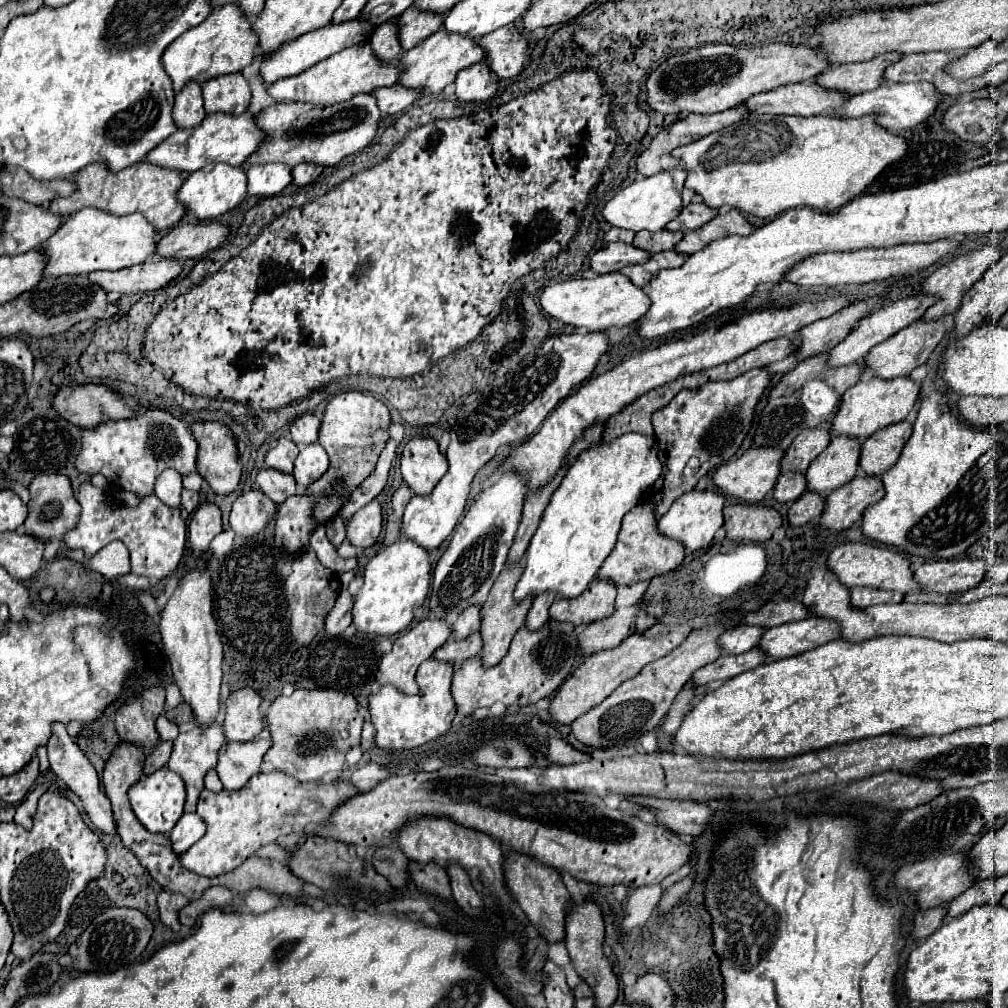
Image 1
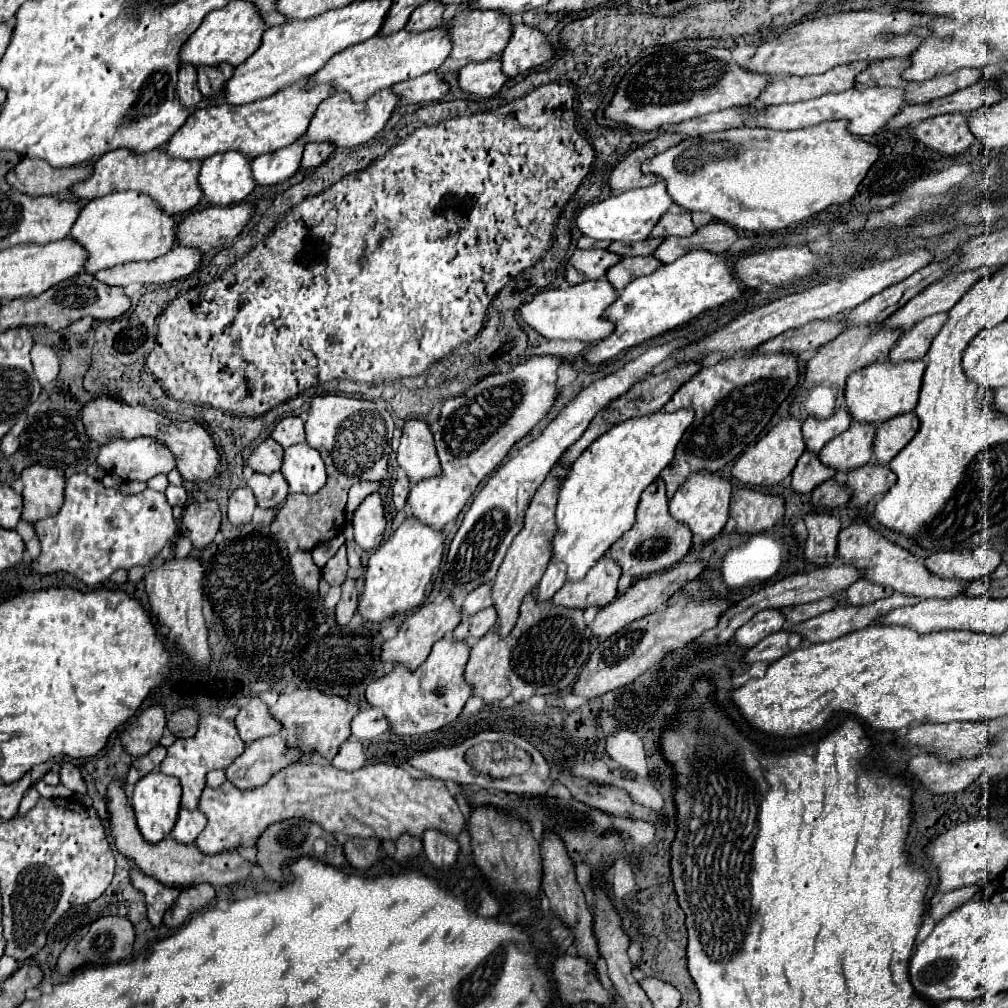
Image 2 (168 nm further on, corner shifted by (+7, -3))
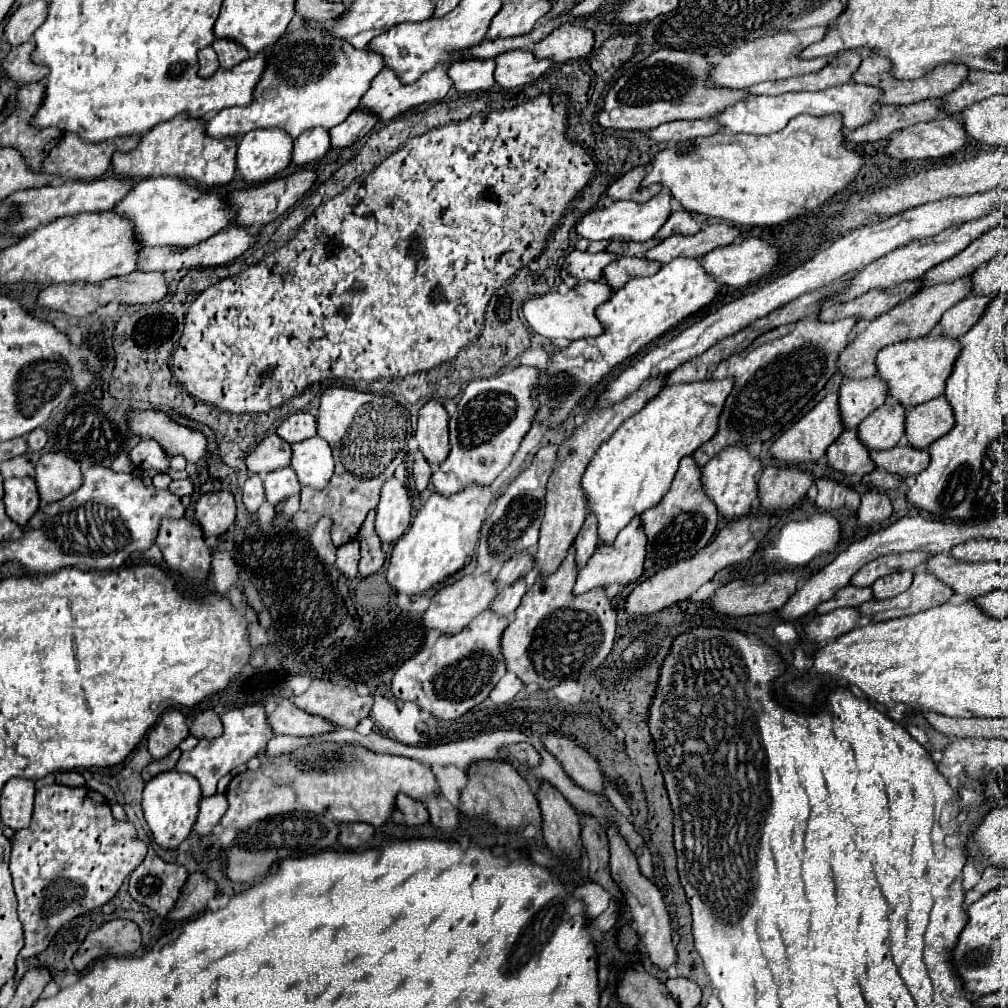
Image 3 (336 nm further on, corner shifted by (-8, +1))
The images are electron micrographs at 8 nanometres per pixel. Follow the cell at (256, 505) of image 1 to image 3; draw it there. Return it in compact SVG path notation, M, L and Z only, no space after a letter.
M251 475L243 485L243 505L249 513L255 513L265 501L265 489L259 475Z

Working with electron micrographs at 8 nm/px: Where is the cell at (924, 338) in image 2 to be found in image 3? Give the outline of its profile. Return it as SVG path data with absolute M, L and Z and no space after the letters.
M969 295L965 299L961 299L959 303L955 303L951 309L947 309L939 321L941 327L941 335L957 339L959 335L965 335L973 323L983 315L987 303L991 297L977 297L977 295Z

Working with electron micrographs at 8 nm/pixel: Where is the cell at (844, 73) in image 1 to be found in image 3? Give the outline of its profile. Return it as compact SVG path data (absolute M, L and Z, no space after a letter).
M845 53L835 63L829 63L825 69L821 69L815 75L801 75L781 81L765 81L749 87L749 93L753 95L781 95L789 91L823 91L835 85L843 85L851 81L851 75L861 65L861 57L857 53Z

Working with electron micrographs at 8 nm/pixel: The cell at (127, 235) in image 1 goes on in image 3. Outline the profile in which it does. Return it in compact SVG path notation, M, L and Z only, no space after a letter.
M141 179L113 211L131 221L135 241L143 247L191 247L229 227L233 221L233 209L227 207L223 197L209 191L205 193L181 179Z

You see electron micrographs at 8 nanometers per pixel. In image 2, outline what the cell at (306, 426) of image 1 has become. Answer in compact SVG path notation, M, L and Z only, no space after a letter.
M290 415L290 417L282 419L274 427L274 431L272 431L270 437L274 441L278 441L284 449L290 447L290 445L296 445L296 443L304 443L306 441L304 439L304 421L300 417L296 417L296 415Z

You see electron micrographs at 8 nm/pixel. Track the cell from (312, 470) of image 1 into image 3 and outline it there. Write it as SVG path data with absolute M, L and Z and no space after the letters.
M319 435L293 445L291 467L297 473L301 485L313 489L325 489L333 477L331 447Z

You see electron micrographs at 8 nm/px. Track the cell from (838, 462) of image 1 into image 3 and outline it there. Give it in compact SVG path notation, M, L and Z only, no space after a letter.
M887 399L877 411L873 411L867 419L861 421L859 425L859 439L861 443L869 449L869 451L885 451L895 447L903 433L905 433L905 407L899 407L899 403L895 403L895 399Z

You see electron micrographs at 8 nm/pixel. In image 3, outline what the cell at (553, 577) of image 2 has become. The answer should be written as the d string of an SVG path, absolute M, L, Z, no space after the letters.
M587 515L577 539L575 539L575 563L577 569L583 569L585 563L589 561L589 557L595 553L595 535L597 527L595 527L595 519L591 519L591 515Z

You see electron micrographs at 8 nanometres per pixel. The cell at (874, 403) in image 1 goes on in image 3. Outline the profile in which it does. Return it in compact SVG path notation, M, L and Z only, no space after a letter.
M921 337L915 341L903 341L883 347L877 353L875 365L877 375L887 385L887 395L893 397L903 407L915 407L943 395L943 383L947 381L947 371L951 371L951 359L959 353L957 339Z

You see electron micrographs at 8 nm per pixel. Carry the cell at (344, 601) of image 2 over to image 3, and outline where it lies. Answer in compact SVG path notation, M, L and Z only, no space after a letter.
M371 509L367 513L367 519L357 537L357 541L361 545L361 561L359 561L359 577L361 579L375 575L385 563L385 555L381 551L381 541L373 529L373 521L375 521L375 509Z

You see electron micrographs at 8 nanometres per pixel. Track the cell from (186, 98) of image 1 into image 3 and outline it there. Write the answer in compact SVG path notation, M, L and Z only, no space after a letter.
M205 47L203 51L199 51L199 77L209 79L217 69L219 69L219 63L217 63L215 51L211 47Z

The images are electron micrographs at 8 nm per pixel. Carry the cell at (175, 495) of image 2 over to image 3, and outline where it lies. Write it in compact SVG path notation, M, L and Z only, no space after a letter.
M183 479L183 481L173 481L169 485L169 491L177 497L183 497L183 495L193 495L193 481L191 479Z

